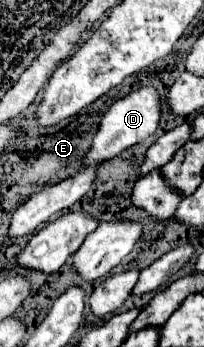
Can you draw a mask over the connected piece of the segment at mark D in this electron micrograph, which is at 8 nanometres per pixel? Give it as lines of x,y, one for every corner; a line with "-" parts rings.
154,86
138,88
138,90
130,92
126,98
114,102
100,122
98,134
92,142
92,148
90,148
84,164
90,166
90,164
110,160
110,158
118,156
122,150
134,146
138,142
144,142
146,138
150,138
156,132
156,128
160,124
160,116
162,116
162,98

